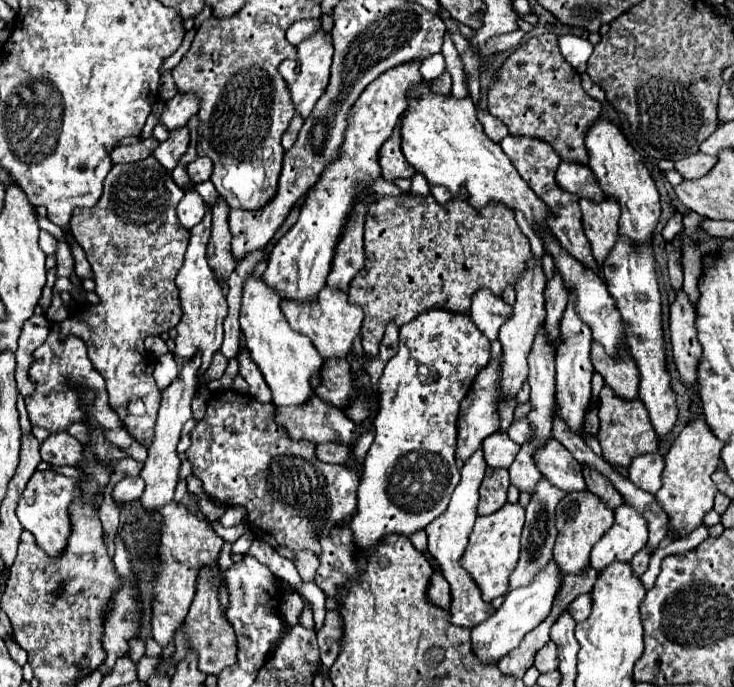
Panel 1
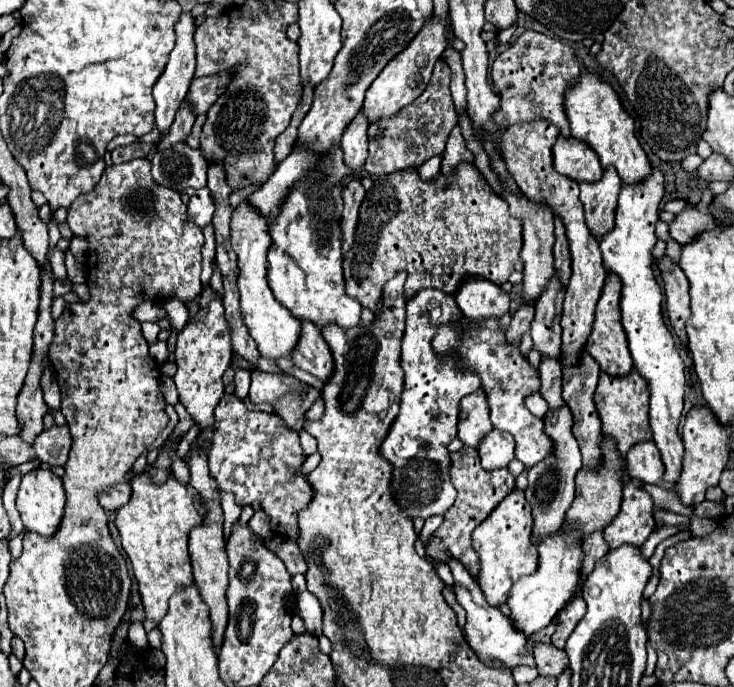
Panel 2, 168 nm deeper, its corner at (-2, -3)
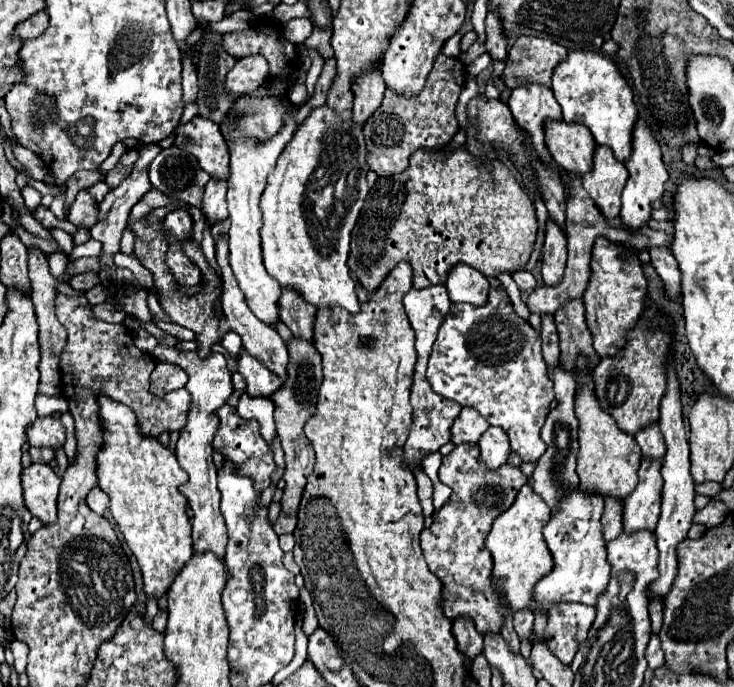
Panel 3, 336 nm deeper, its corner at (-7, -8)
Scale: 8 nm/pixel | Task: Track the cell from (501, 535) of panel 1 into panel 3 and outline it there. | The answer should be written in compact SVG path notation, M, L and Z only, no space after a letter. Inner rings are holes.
M526 484L520 488L514 504L502 512L494 524L492 530L486 536L486 548L492 554L494 560L494 568L492 568L492 586L502 594L502 610L504 610L504 624L502 624L502 632L504 638L508 640L508 644L512 644L512 648L520 648L520 640L518 634L514 632L512 626L512 616L518 608L528 608L530 600L528 596L532 594L534 584L544 578L550 570L552 570L552 556L548 546L544 544L544 536L542 536L542 528L544 524L548 524L550 520L550 512L548 506L544 504L544 500L540 500L540 496L536 496L532 492L532 486Z

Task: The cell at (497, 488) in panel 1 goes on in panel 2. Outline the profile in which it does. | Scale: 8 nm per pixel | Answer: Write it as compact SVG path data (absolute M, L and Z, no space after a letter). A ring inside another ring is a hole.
M463 445L461 451L451 453L451 483L457 489L457 503L443 515L441 527L427 539L425 555L435 563L447 563L447 559L459 559L459 563L467 567L469 575L477 579L479 555L471 547L471 533L515 489L515 477L509 473L507 467L493 471L483 469L479 463L477 449Z

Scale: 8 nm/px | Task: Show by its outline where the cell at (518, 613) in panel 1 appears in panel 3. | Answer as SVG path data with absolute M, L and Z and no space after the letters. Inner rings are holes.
M580 490L572 492L564 504L556 510L556 516L544 526L544 540L554 558L554 570L544 576L532 592L532 600L538 606L538 612L548 616L552 604L560 602L582 602L596 604L596 596L606 588L610 568L606 560L606 542L602 538L600 516L604 510L604 500L592 494L582 494Z

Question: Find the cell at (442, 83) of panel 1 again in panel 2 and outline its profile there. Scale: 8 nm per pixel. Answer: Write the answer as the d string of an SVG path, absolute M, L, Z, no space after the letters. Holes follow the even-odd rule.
M437 61L431 81L427 89L415 99L411 105L403 107L399 115L391 115L391 119L379 119L379 123L369 123L367 137L369 137L369 157L365 163L365 171L369 175L389 175L393 171L419 167L433 155L441 155L445 151L447 137L457 123L455 107L451 101L449 91L451 71L445 61Z

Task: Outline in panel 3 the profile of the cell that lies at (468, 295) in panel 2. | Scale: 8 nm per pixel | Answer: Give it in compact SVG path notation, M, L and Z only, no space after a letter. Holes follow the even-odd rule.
M458 264L448 274L446 290L452 302L468 302L474 306L484 306L488 302L490 282L484 274L476 272L474 268Z

